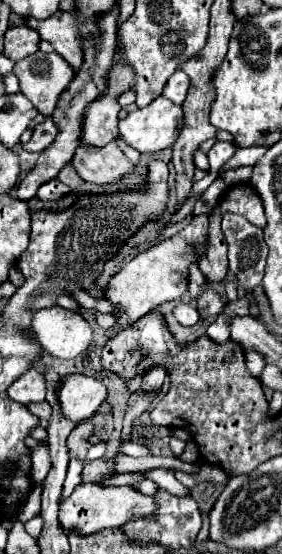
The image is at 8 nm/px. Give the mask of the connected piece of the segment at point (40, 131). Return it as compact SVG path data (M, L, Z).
M49 116L47 122L39 124L33 130L33 138L27 144L23 144L23 150L27 150L27 152L43 152L55 140L55 136L57 136L57 128L55 128L55 124L53 124L53 120Z

